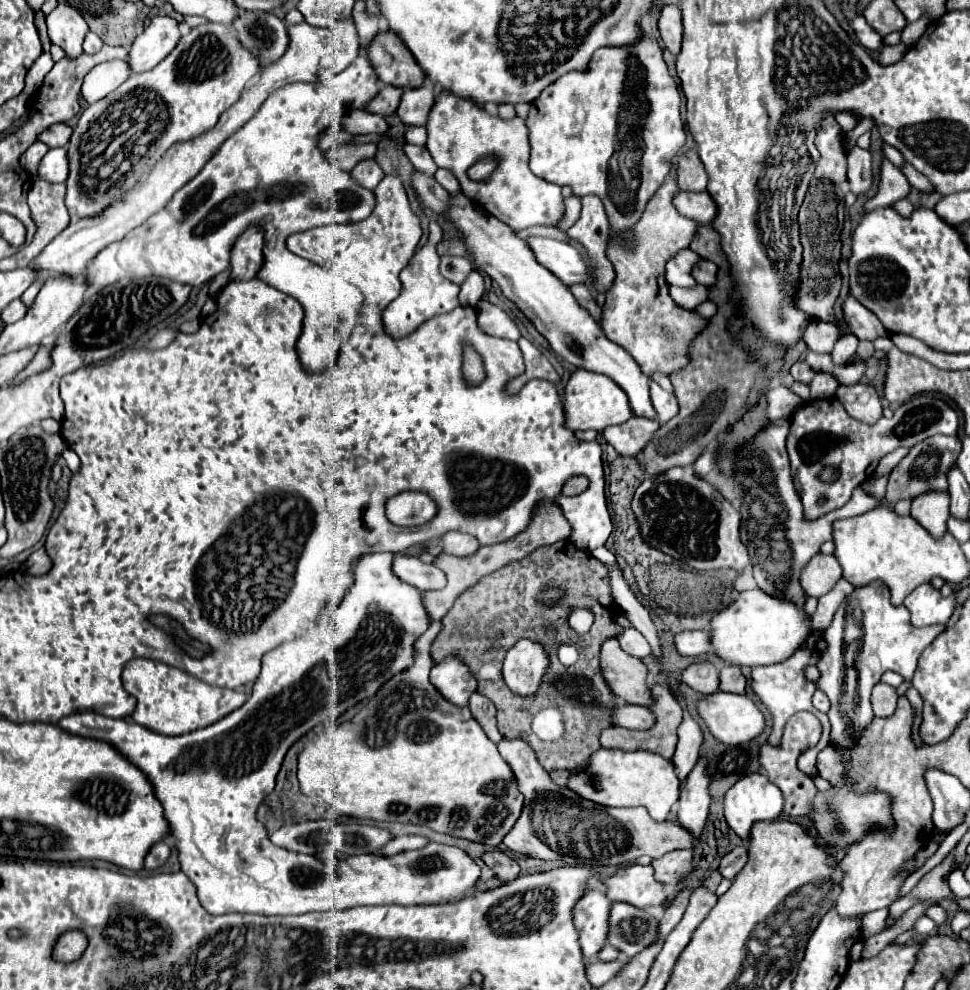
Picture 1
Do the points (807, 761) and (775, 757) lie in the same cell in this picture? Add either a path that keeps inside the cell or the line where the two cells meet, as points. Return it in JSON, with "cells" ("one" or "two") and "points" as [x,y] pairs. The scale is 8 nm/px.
{"cells":"two","points":[[821,724],[822,735],[820,741],[816,746],[802,752],[797,761],[798,768],[812,779]]}

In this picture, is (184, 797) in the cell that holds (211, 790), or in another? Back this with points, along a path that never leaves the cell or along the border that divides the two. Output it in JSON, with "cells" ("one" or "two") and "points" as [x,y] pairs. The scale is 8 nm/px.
{"cells":"one","points":[[197,793]]}

